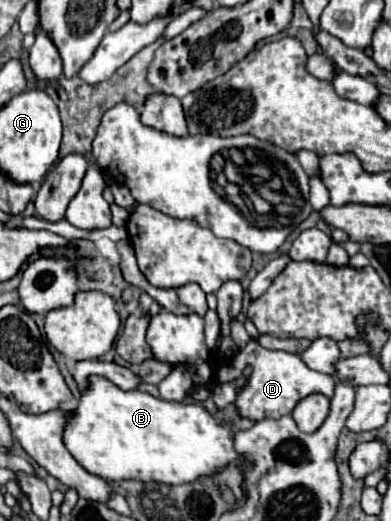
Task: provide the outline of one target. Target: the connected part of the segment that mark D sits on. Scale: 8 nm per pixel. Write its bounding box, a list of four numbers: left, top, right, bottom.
[218,340,336,422]

